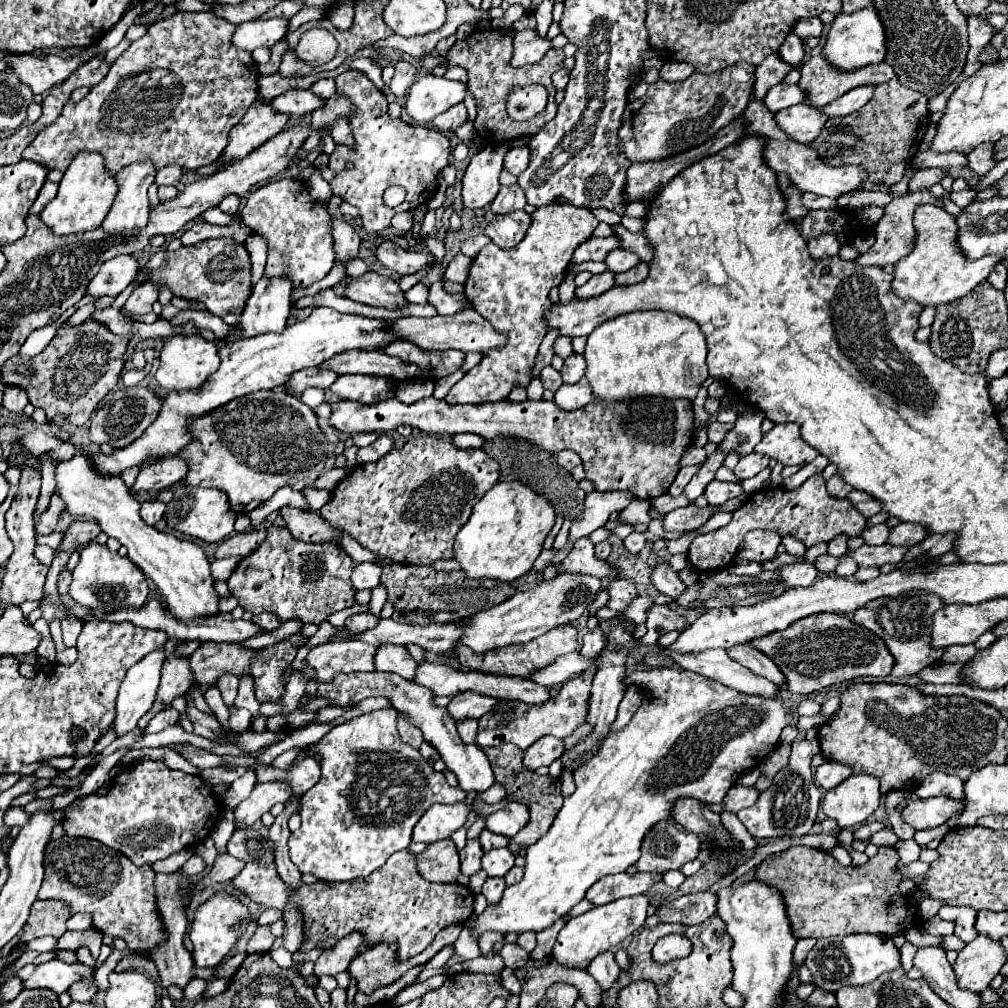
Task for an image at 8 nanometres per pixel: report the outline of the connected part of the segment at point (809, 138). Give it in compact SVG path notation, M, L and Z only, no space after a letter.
M807 102L795 104L775 114L775 122L779 124L779 128L803 144L813 142L821 134L827 120L829 116L825 112L817 110Z

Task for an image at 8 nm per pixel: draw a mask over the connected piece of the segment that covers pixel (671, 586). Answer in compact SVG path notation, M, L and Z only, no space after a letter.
M659 560L657 566L653 568L651 582L653 582L653 586L657 588L657 592L667 594L667 596L671 596L671 598L679 598L679 596L685 592L685 584L679 580L679 576L677 576L677 572L671 568L671 564L665 562L665 560Z

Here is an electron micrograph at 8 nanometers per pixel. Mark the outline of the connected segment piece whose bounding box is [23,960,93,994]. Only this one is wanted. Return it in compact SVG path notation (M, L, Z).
M51 960L39 964L35 972L23 980L23 988L49 988L61 994L79 978L89 978L91 974L91 968L85 964L65 964L61 960Z

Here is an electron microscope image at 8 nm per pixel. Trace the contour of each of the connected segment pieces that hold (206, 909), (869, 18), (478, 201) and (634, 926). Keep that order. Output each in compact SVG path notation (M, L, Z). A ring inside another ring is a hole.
M219 892L211 896L205 904L201 904L195 912L195 922L191 928L191 942L195 946L193 950L193 960L195 968L215 968L223 962L223 958L229 954L233 944L239 940L239 936L245 932L245 926L249 922L249 908L243 906L241 900Z
M875 6L855 10L853 14L839 14L827 34L823 46L825 58L839 70L857 70L867 64L879 64L885 58L885 28Z
M507 142L487 144L471 158L463 176L463 206L483 208L491 204L501 188L499 174L503 168L503 154L511 146Z
M639 894L639 896L627 896L627 898L621 898L621 900L615 900L611 904L595 906L595 908L587 910L585 914L571 918L563 926L563 930L559 932L559 938L555 942L551 958L557 960L561 966L587 970L589 962L597 954L621 944L625 938L629 938L631 934L635 934L643 926L645 918L647 918L647 914L645 914L647 906L649 906L649 896L647 894Z

